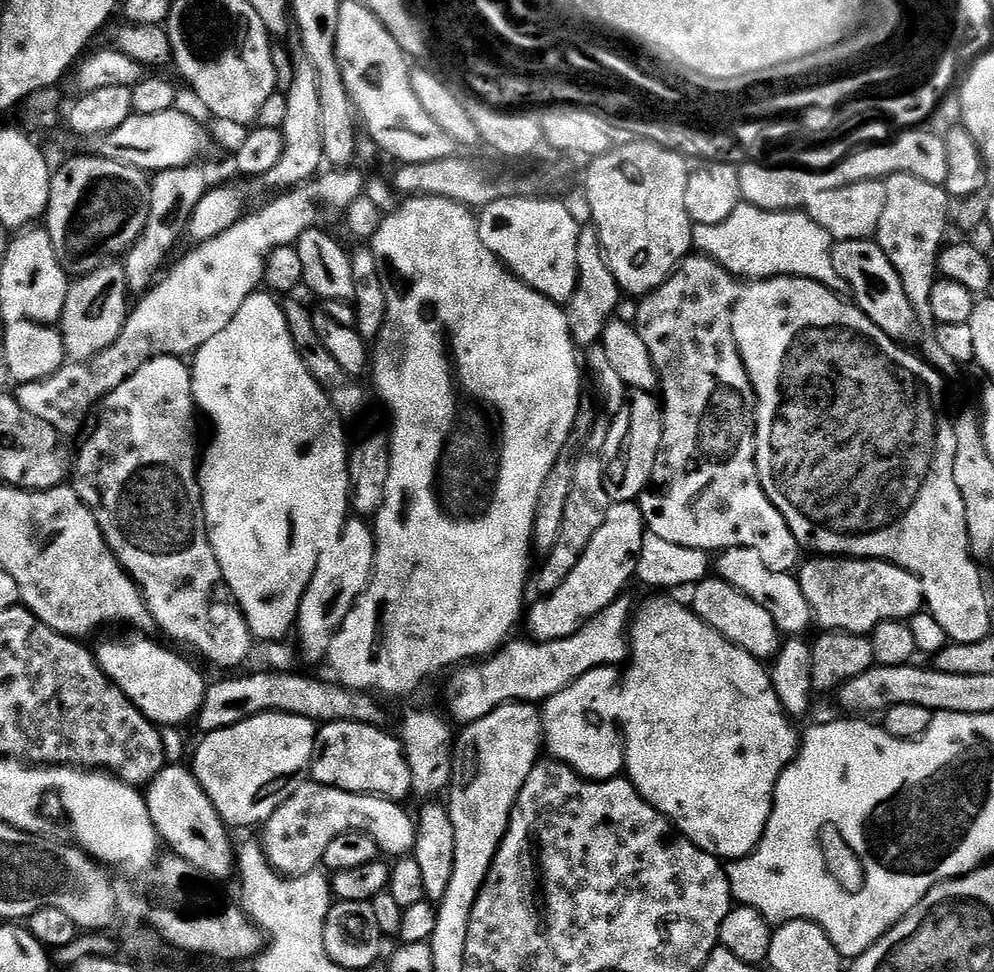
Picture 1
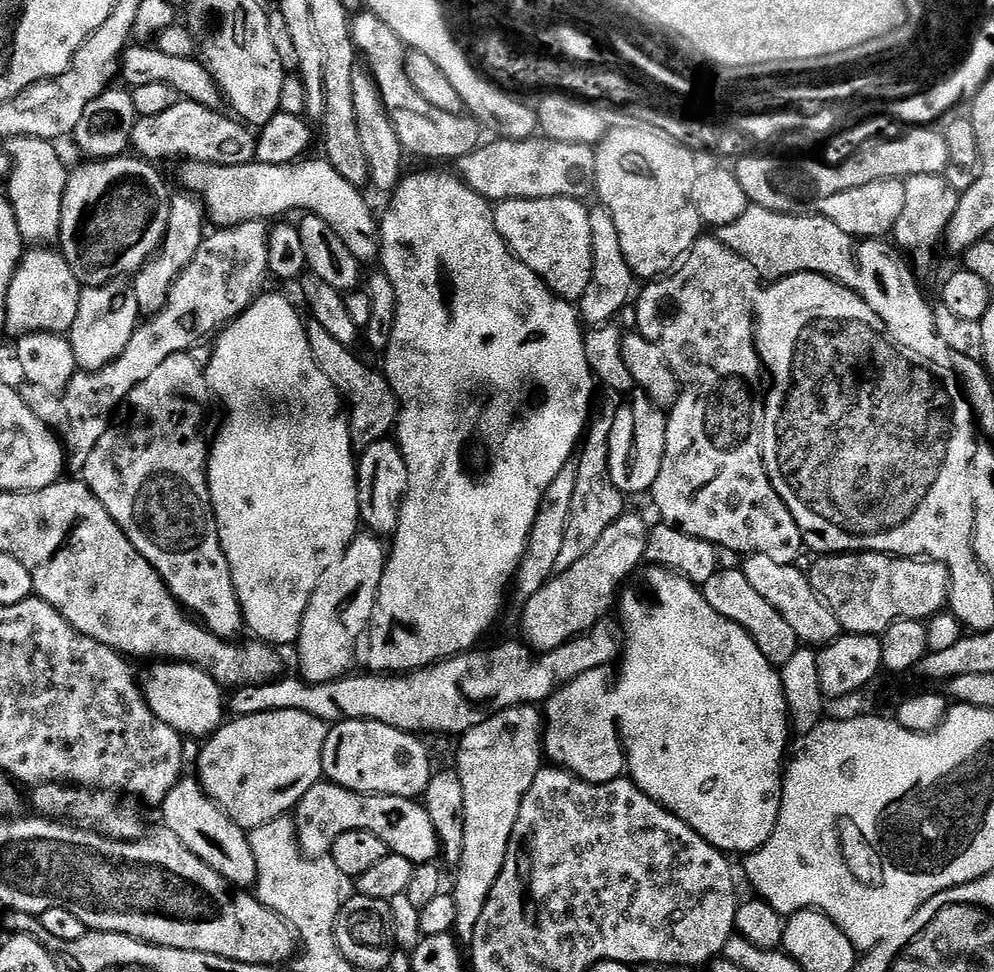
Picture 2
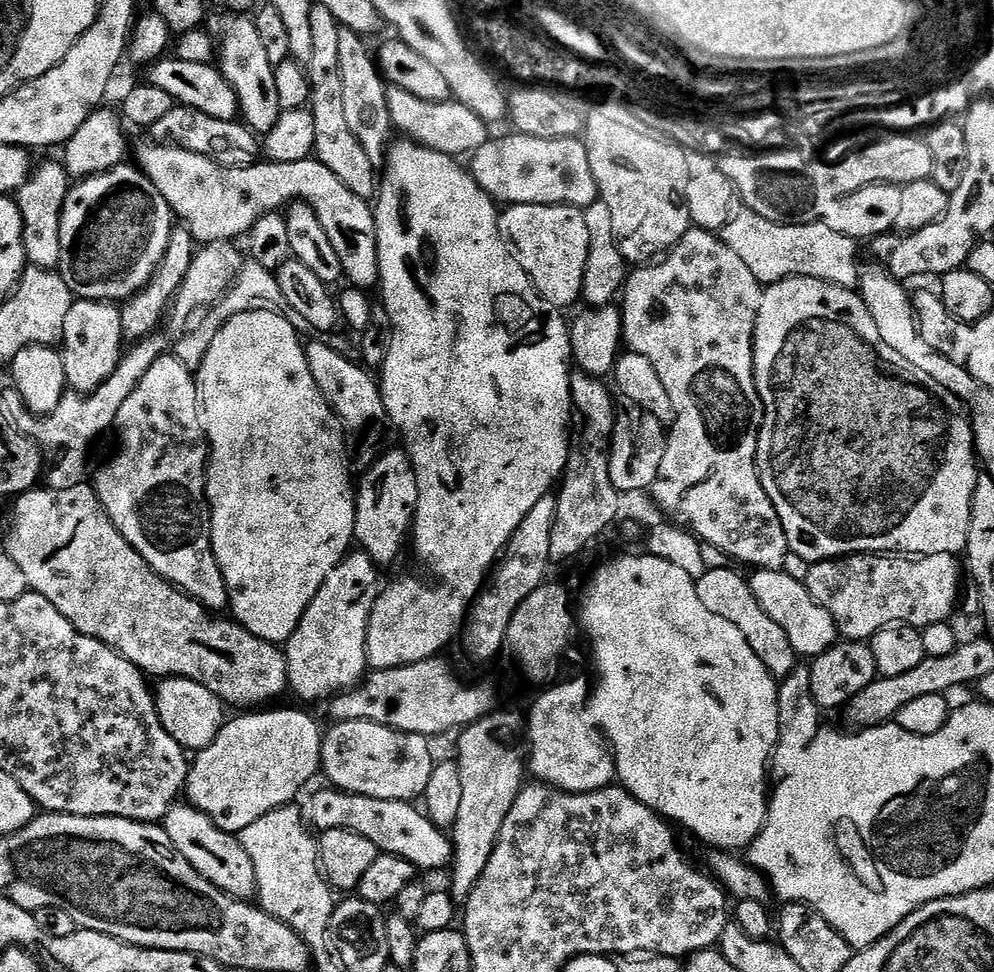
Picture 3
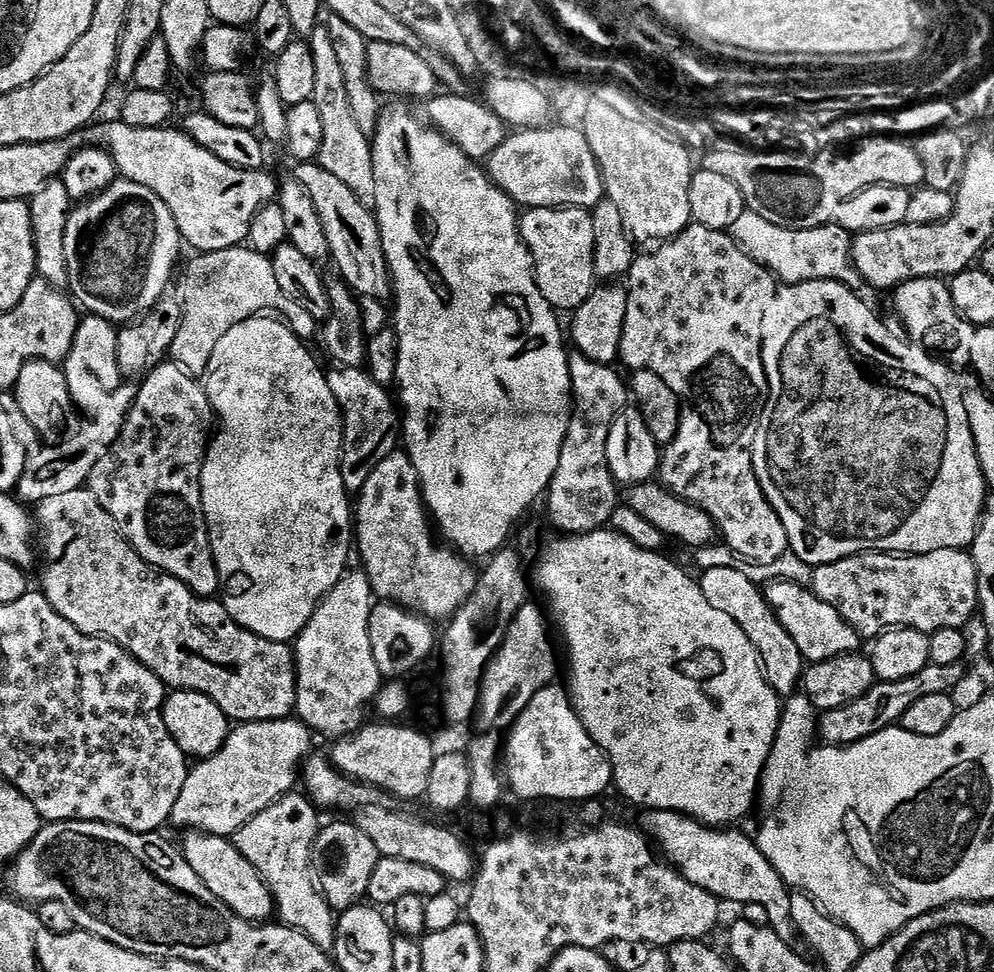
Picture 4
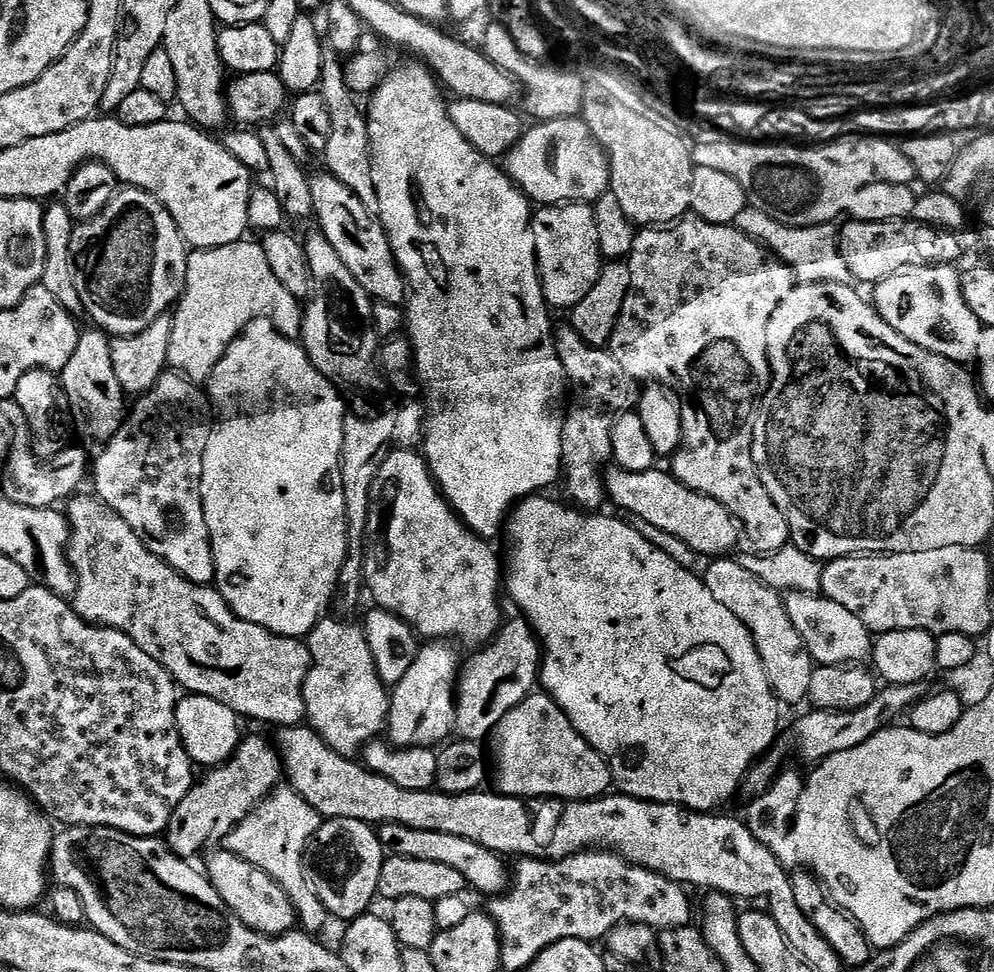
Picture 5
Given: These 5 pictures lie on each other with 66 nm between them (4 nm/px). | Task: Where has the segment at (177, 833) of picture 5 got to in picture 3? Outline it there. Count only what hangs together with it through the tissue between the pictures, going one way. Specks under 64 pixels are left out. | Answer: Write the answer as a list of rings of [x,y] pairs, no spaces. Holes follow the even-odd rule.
[[[252,710],[249,716],[240,716],[237,720],[229,719],[224,727],[220,729],[220,733],[214,738],[214,742],[210,746],[199,749],[195,753],[194,759],[190,764],[190,771],[188,773],[188,782],[186,785],[186,796],[195,807],[199,808],[201,812],[205,812],[208,817],[214,821],[216,825],[223,832],[230,832],[238,834],[246,826],[250,826],[254,822],[258,822],[258,818],[262,818],[285,806],[291,805],[292,800],[300,791],[303,790],[304,784],[308,784],[312,780],[312,775],[315,772],[321,771],[322,765],[320,762],[320,751],[324,745],[324,738],[322,735],[322,728],[316,725],[316,720],[312,716],[307,716],[304,712],[264,712],[268,710]]]

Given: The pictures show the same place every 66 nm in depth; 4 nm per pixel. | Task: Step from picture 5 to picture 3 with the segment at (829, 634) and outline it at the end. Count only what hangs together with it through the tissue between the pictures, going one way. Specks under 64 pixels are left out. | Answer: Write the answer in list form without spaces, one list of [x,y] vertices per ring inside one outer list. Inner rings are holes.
[[[760,570],[750,576],[752,592],[755,593],[761,605],[778,622],[778,626],[790,638],[790,646],[794,646],[797,657],[815,658],[826,650],[830,650],[838,642],[838,629],[834,618],[808,592],[807,583],[795,580],[786,571],[778,570],[774,576],[774,584],[760,584],[765,573]]]

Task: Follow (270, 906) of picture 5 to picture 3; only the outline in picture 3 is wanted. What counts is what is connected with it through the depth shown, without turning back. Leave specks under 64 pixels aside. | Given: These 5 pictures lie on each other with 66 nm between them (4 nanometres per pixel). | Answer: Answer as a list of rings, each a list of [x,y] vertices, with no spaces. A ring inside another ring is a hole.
[[[184,802],[177,803],[168,811],[162,827],[167,843],[189,860],[211,884],[237,900],[251,901],[257,895],[255,866],[250,854],[246,854],[241,846],[239,835],[223,832],[205,812]]]

